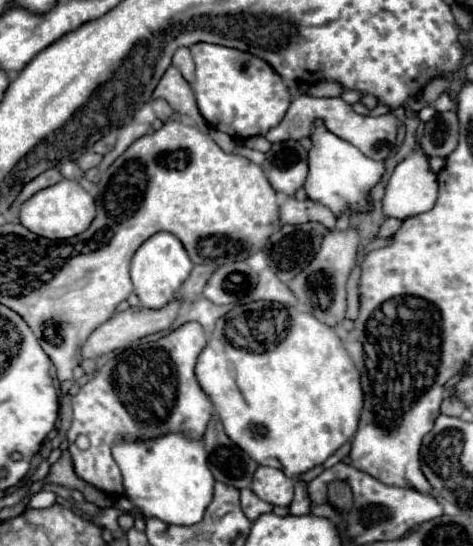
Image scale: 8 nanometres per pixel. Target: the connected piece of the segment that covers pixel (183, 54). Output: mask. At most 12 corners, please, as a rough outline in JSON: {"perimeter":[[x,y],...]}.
{"perimeter":[[179,48],[173,66],[187,82],[195,80],[195,64],[189,48]]}

